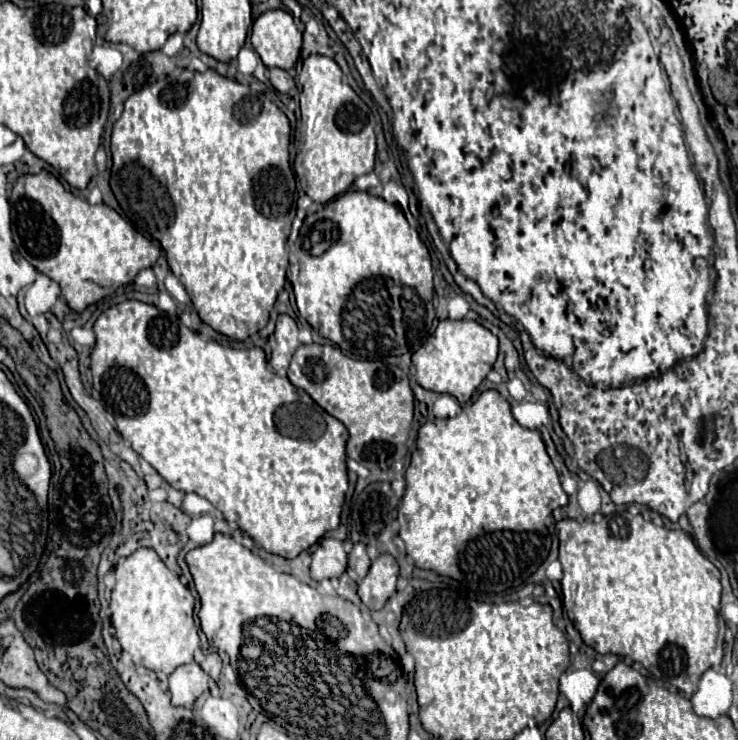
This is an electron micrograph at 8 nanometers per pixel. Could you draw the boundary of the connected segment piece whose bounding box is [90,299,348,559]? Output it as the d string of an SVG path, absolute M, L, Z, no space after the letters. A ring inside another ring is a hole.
M128 299L124 303L112 305L106 311L100 313L100 317L94 323L96 333L96 345L92 351L92 385L94 391L100 395L104 407L108 413L114 415L120 435L132 445L132 449L146 459L174 489L184 493L196 493L204 499L208 499L226 521L236 523L242 531L246 531L260 547L264 547L268 553L276 553L286 559L294 559L302 551L306 551L310 545L314 545L326 531L332 531L340 523L340 511L344 503L344 495L348 491L348 477L346 477L346 441L348 441L348 429L332 415L328 415L320 405L316 405L308 393L296 389L288 377L278 377L266 361L266 355L260 347L252 349L234 349L224 347L216 341L204 341L194 331L190 331L184 323L180 323L178 317L168 315L160 311L154 305L146 305L136 299Z

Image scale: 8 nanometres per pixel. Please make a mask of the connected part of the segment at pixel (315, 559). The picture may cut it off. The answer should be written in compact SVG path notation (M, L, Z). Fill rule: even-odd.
M324 537L318 541L316 551L312 553L312 565L310 565L310 577L316 581L340 577L346 571L346 551L342 547L342 541Z

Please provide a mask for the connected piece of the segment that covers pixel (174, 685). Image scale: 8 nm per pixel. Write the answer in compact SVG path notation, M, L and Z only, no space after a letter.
M198 663L180 665L170 675L170 693L172 693L172 705L192 705L206 689L208 689L210 675L200 669Z

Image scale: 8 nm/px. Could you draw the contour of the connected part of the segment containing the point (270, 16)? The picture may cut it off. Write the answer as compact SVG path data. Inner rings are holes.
M282 9L266 11L254 21L252 45L266 67L292 69L300 57L302 31Z

